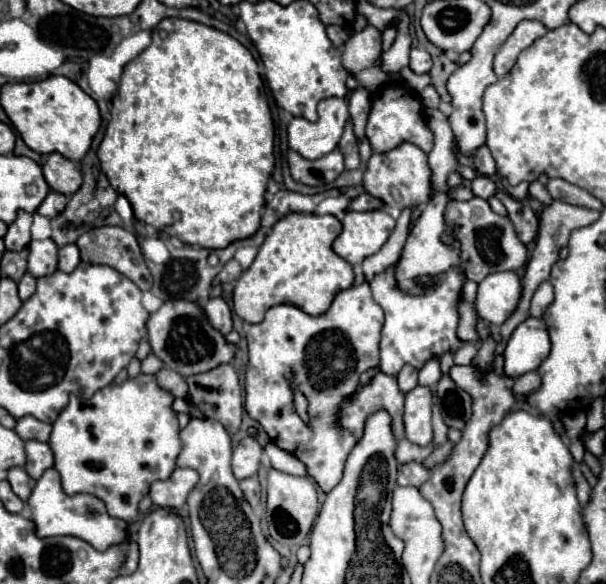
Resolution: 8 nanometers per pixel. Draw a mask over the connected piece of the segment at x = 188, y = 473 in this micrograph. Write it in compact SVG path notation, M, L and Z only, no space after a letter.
M176 468L168 480L154 482L150 486L150 498L162 508L182 508L190 490L198 482L198 472L192 468Z

